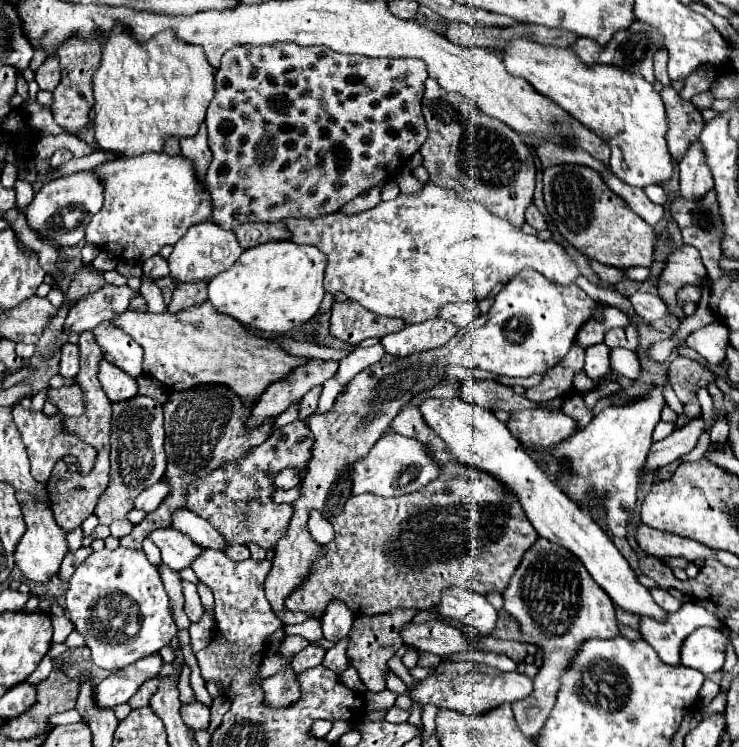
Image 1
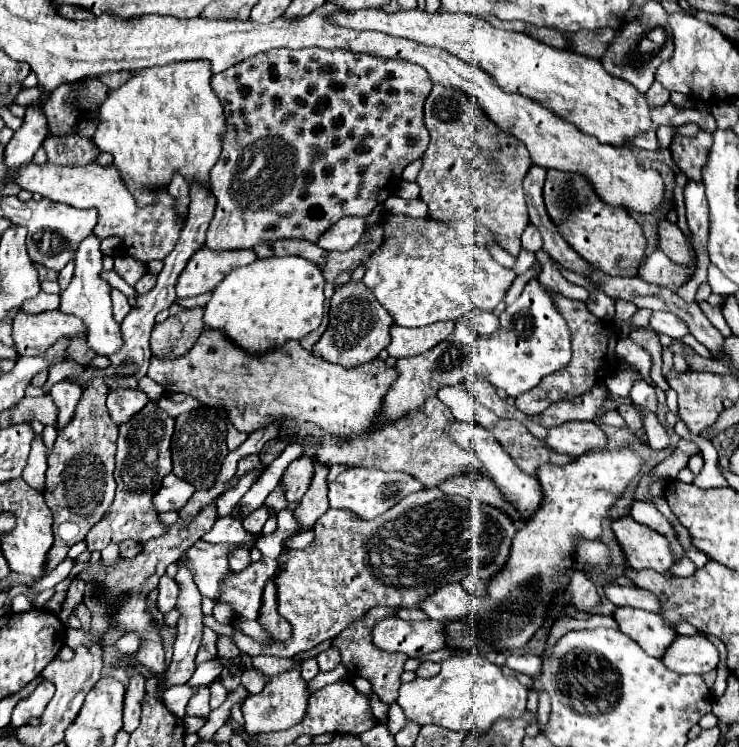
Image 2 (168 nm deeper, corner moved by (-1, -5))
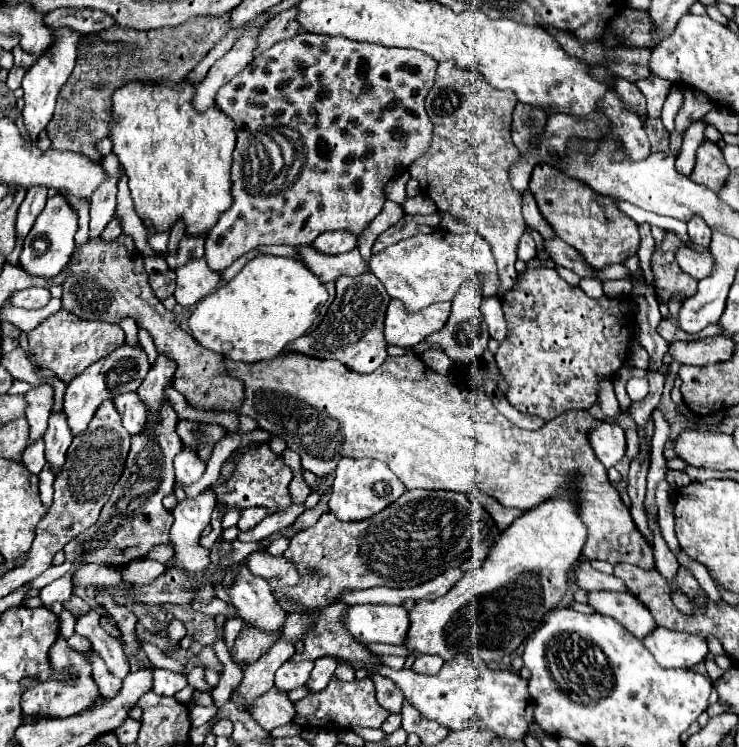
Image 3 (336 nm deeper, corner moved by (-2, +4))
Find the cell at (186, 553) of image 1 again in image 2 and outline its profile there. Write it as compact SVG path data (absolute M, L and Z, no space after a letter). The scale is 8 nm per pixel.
M201 539L183 551L181 559L187 559L187 567L191 567L195 585L199 587L201 595L211 599L217 597L219 581L229 571L227 553L233 547L235 545L213 545Z

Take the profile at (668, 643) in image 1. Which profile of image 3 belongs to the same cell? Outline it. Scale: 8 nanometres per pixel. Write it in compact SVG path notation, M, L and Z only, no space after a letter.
M594 590L594 592L588 592L588 604L598 614L616 618L616 622L620 622L626 630L630 630L640 640L656 628L656 622L650 610L630 592Z

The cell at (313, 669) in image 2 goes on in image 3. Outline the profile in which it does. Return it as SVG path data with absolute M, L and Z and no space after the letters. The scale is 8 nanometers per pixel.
M286 662L276 670L276 688L278 690L294 690L304 686L304 682L310 678L314 662Z

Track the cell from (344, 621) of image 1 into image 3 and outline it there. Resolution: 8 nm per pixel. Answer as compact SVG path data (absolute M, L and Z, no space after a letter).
M324 656L324 658L316 660L314 670L310 674L310 680L306 682L310 694L324 690L328 686L328 682L330 682L334 670L336 670L336 658L334 656Z

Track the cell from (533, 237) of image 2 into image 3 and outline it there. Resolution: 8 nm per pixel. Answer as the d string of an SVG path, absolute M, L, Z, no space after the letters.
M524 232L522 238L520 238L520 244L518 244L518 258L524 260L524 262L528 262L534 256L536 256L536 244L534 244L532 236L528 232Z

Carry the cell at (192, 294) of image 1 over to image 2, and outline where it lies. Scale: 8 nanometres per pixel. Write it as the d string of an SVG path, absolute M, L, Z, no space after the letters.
M203 307L183 309L177 315L171 315L163 323L153 327L151 333L151 351L155 357L171 357L187 353L195 339L199 337L203 323Z

